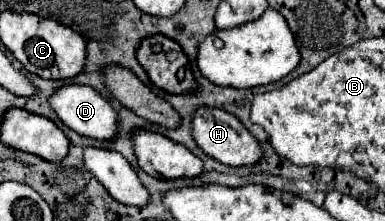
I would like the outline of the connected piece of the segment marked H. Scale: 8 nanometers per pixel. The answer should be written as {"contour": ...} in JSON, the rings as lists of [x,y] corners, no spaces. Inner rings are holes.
{"contour":[[[198,108],[192,114],[190,124],[192,124],[192,138],[198,144],[198,148],[202,148],[208,156],[216,158],[222,164],[246,166],[246,164],[254,164],[262,158],[262,148],[258,146],[256,138],[242,126],[242,122],[238,118],[234,118],[232,114],[228,114],[224,110]]]}

